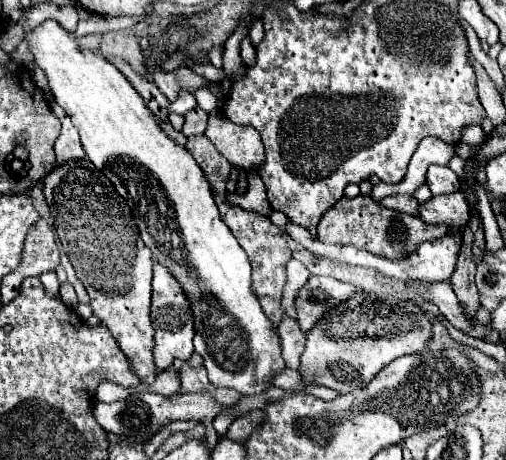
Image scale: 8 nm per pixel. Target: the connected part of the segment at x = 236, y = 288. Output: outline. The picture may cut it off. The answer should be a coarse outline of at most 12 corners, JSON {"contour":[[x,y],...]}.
{"contour":[[56,21],[26,33],[88,159],[182,285],[214,387],[286,369],[206,173]]}

